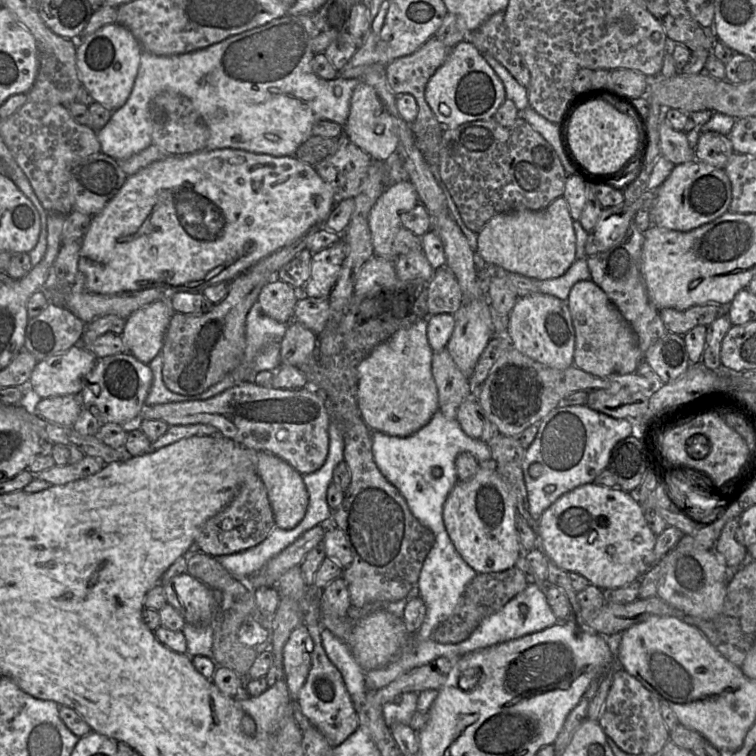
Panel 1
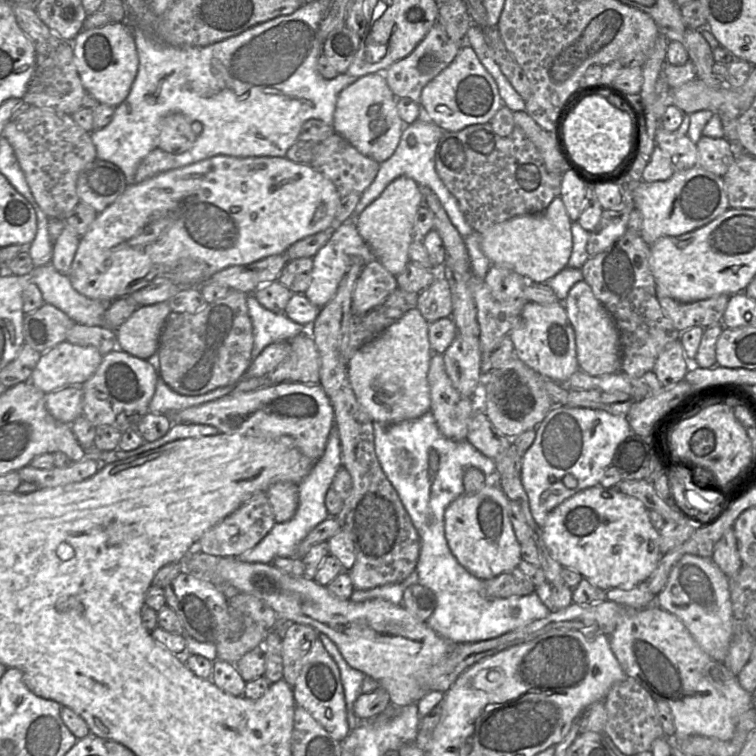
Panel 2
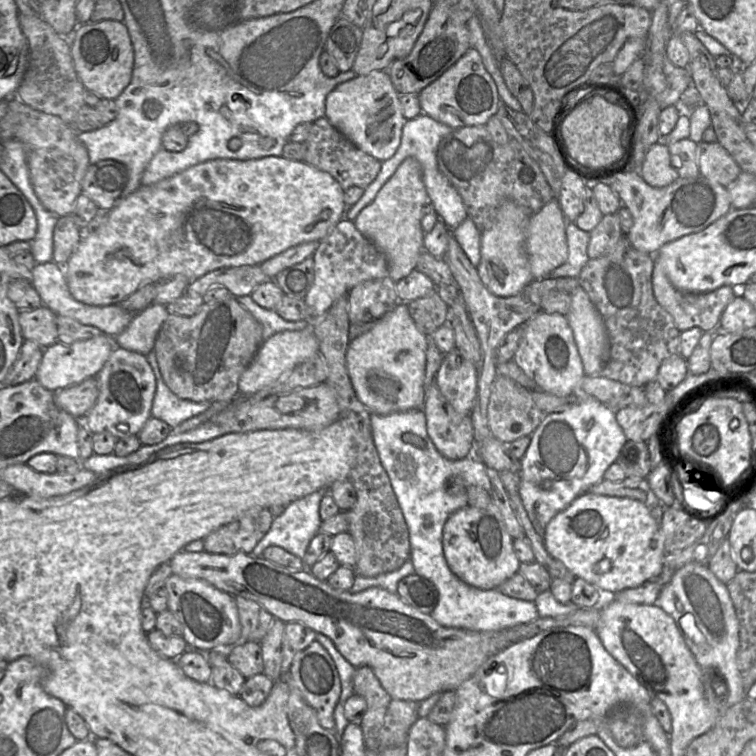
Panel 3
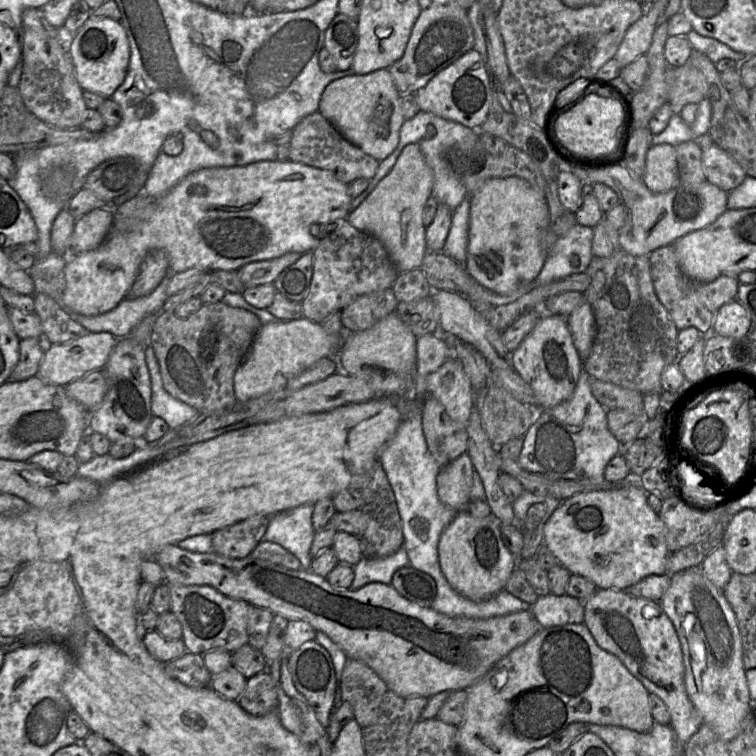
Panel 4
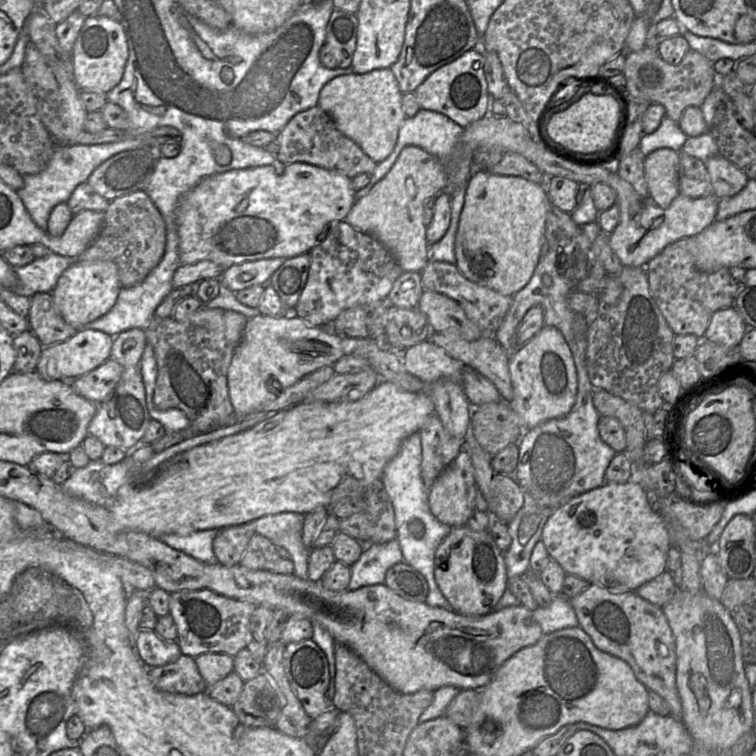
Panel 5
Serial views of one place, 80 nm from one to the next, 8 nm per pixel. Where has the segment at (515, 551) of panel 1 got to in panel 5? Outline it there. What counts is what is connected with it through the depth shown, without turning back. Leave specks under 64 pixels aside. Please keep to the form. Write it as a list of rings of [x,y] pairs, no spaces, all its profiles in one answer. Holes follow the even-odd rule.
[[[466,526],[451,528],[449,535],[436,549],[435,581],[450,604],[451,610],[466,616],[485,616],[507,589],[507,571],[503,552],[488,530],[472,531]]]

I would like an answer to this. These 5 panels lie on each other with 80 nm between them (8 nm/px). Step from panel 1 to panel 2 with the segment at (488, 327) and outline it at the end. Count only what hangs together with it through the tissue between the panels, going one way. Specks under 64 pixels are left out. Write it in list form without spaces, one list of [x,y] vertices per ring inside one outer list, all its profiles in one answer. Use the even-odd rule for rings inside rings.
[[[457,334],[442,355],[454,388],[466,397],[480,396],[481,353],[479,337]]]

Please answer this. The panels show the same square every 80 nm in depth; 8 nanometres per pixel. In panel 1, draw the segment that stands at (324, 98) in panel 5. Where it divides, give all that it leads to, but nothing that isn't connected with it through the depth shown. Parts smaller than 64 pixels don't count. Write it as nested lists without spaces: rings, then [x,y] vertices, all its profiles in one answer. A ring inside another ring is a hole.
[[[362,80],[351,96],[350,112],[342,133],[372,160],[385,161],[398,147],[398,136],[392,116],[384,108],[374,88]]]

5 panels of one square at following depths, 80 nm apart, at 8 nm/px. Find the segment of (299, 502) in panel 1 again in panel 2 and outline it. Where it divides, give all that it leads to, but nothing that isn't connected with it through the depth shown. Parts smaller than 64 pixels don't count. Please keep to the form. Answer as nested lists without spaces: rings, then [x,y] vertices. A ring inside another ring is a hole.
[[[277,482],[267,489],[266,495],[276,523],[293,518],[298,507],[298,493],[299,484],[292,482]]]

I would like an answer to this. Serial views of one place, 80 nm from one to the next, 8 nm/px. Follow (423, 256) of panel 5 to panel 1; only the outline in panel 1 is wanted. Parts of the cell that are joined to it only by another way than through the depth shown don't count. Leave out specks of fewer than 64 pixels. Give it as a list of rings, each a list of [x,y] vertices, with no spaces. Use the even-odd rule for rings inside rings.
[[[409,180],[397,182],[383,192],[368,218],[374,256],[396,260],[393,242],[402,227],[401,215],[411,211],[418,203],[416,189]]]

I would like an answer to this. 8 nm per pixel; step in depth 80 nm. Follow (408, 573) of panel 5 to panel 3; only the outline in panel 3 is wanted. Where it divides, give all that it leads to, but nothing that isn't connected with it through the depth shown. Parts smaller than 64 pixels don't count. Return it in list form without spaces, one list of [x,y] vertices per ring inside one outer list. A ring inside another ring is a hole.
[[[417,573],[405,576],[398,582],[397,594],[407,604],[426,614],[431,614],[438,603],[435,585]]]

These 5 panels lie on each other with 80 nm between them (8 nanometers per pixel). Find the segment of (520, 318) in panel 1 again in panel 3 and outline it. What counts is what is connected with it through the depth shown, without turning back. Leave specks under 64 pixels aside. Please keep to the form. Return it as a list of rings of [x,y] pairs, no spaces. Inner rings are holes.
[[[540,311],[522,326],[522,336],[513,361],[546,393],[566,397],[579,389],[584,369],[566,316]]]

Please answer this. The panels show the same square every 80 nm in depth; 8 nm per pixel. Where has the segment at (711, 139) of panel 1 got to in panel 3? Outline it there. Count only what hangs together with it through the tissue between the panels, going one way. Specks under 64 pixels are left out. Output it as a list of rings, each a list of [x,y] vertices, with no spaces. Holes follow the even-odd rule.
[[[701,141],[698,147],[700,175],[727,187],[742,171],[719,142]]]

